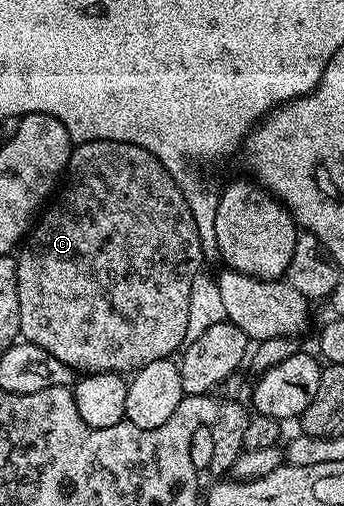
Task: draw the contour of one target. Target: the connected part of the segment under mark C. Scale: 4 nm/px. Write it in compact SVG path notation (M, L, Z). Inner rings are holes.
M112 140L77 143L70 151L68 173L65 175L61 190L57 197L49 203L50 211L48 211L48 206L45 213L41 215L42 223L40 223L40 218L16 254L18 259L16 276L20 296L19 335L25 341L40 344L40 348L44 348L44 352L48 352L56 360L64 360L64 364L68 364L75 372L125 375L127 372L133 372L142 366L152 364L152 360L164 360L177 355L187 341L186 333L190 315L188 292L192 292L192 280L203 269L202 262L204 263L204 255L201 252L201 240L204 234L203 231L198 231L200 223L192 212L189 197L186 197L184 192L180 192L180 188L174 177L168 172L168 168L164 168L164 164L160 164L160 160L156 160L156 156L152 156L152 152L148 152L136 144L124 144Z

